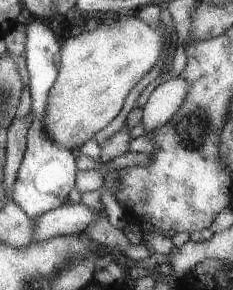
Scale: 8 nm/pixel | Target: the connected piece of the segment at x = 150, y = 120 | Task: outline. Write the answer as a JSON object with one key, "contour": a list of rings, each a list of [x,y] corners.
{"contour":[[[180,75],[156,86],[143,107],[141,123],[146,135],[152,134],[172,118],[184,102],[190,87],[191,84]]]}

